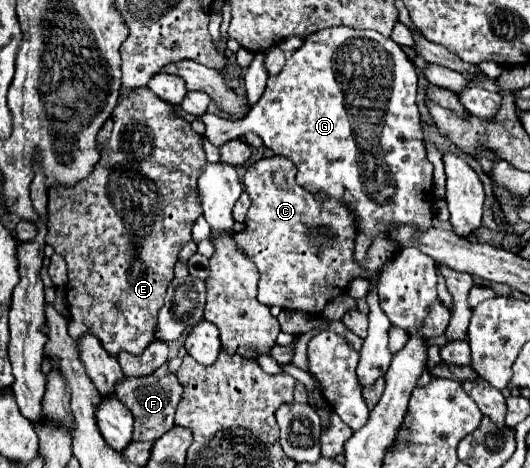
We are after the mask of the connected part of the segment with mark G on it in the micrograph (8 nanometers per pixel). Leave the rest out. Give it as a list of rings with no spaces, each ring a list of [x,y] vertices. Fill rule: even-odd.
[[[338,26],[338,28],[324,28],[320,32],[314,32],[312,36],[306,36],[304,38],[304,44],[286,60],[286,66],[284,70],[278,74],[278,76],[270,76],[268,78],[268,84],[266,84],[266,90],[262,94],[262,98],[248,110],[248,114],[240,120],[226,120],[226,118],[220,118],[216,114],[202,114],[198,120],[204,122],[206,126],[206,136],[208,140],[214,144],[214,146],[220,146],[224,144],[226,140],[232,140],[232,138],[240,138],[244,136],[246,132],[254,132],[258,134],[262,140],[264,140],[264,146],[274,150],[274,154],[280,154],[280,156],[286,156],[290,158],[296,168],[298,168],[298,184],[302,188],[306,188],[308,192],[312,192],[316,198],[320,200],[328,200],[328,198],[334,198],[334,200],[342,200],[344,192],[350,192],[354,198],[356,198],[356,210],[354,210],[354,226],[356,226],[356,244],[354,244],[354,256],[356,256],[356,262],[366,270],[366,264],[368,264],[368,252],[372,248],[372,242],[382,236],[384,240],[392,242],[396,246],[396,250],[392,252],[392,256],[388,260],[384,260],[384,264],[380,266],[380,270],[376,270],[374,274],[366,276],[368,280],[368,296],[366,296],[366,302],[370,306],[370,312],[368,312],[368,318],[370,318],[370,326],[368,326],[368,336],[364,338],[364,346],[362,346],[362,352],[360,352],[360,364],[356,368],[356,374],[358,374],[358,380],[362,386],[370,386],[374,384],[380,376],[386,374],[386,370],[390,368],[390,362],[392,362],[392,354],[388,350],[388,330],[390,330],[390,320],[388,316],[384,316],[384,310],[380,308],[380,298],[378,298],[378,280],[380,280],[380,272],[384,272],[384,268],[392,262],[392,258],[402,250],[400,244],[396,242],[396,238],[390,236],[390,228],[392,226],[400,226],[400,224],[412,224],[416,226],[418,230],[428,230],[432,228],[432,200],[434,200],[434,194],[432,194],[432,172],[434,172],[434,166],[432,162],[426,158],[426,148],[424,148],[424,134],[422,134],[422,126],[420,126],[420,112],[418,112],[418,106],[416,106],[416,70],[414,70],[414,64],[408,60],[408,56],[404,54],[404,50],[392,40],[392,38],[386,38],[382,36],[380,32],[376,30],[352,30],[352,28],[344,28],[344,26]]]

